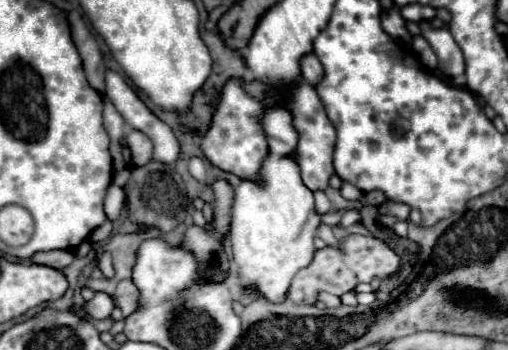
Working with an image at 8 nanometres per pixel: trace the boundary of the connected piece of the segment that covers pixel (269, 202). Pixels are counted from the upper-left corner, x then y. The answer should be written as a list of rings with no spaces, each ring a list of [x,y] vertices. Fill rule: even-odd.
[[[281,106],[265,110],[263,128],[269,140],[269,156],[263,162],[263,186],[241,182],[235,190],[233,214],[231,214],[231,244],[233,256],[239,266],[239,276],[247,290],[257,290],[269,300],[283,300],[289,284],[299,268],[305,268],[313,260],[313,238],[321,216],[313,208],[313,192],[303,188],[299,180],[299,168],[293,158],[285,158],[295,152],[297,132],[291,126],[291,114]]]

